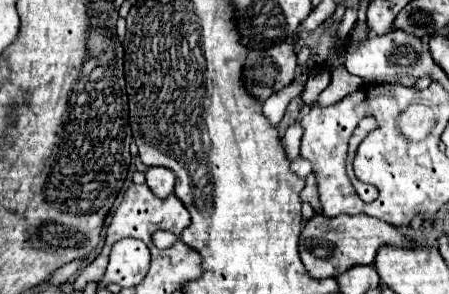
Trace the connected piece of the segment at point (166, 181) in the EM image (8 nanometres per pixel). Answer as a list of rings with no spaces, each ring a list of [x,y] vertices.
[[[151,167],[147,173],[147,185],[151,187],[151,191],[155,191],[155,195],[169,195],[173,191],[175,185],[175,173],[167,167]]]

